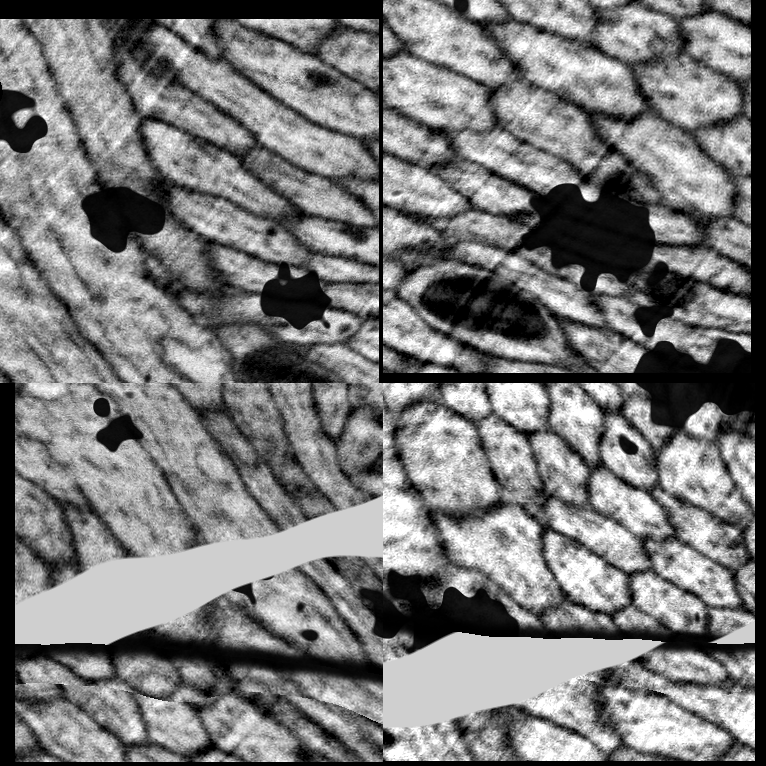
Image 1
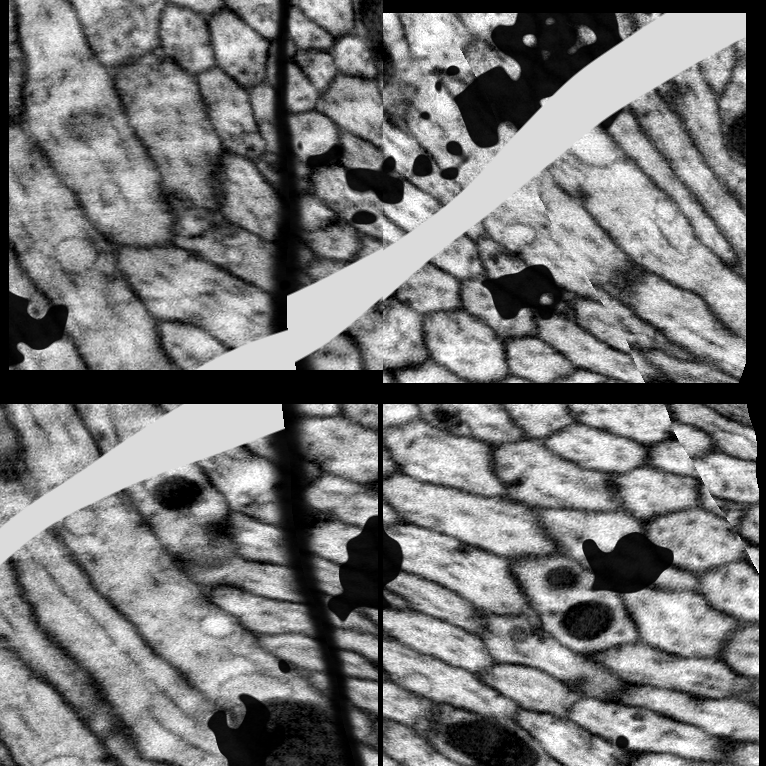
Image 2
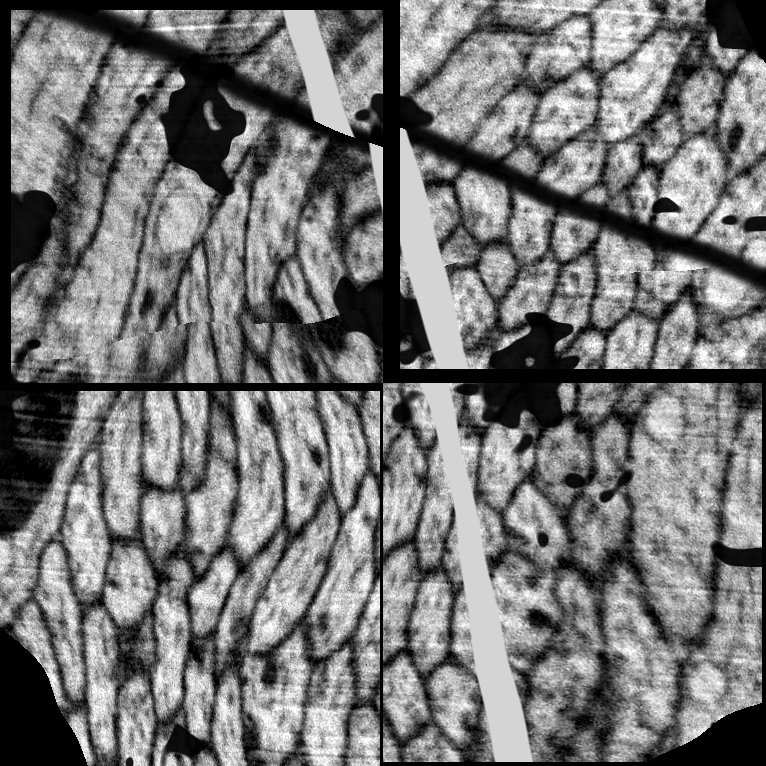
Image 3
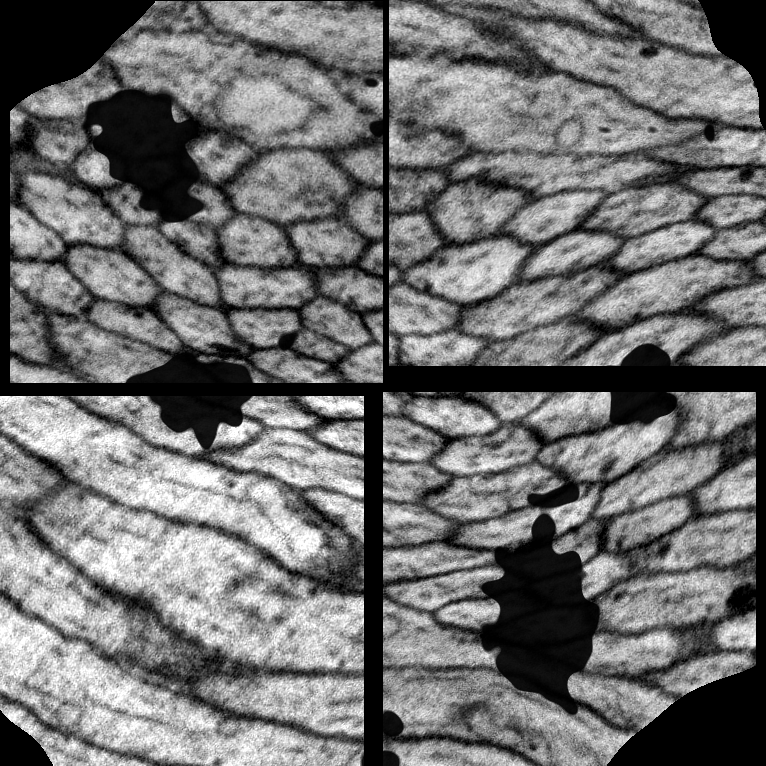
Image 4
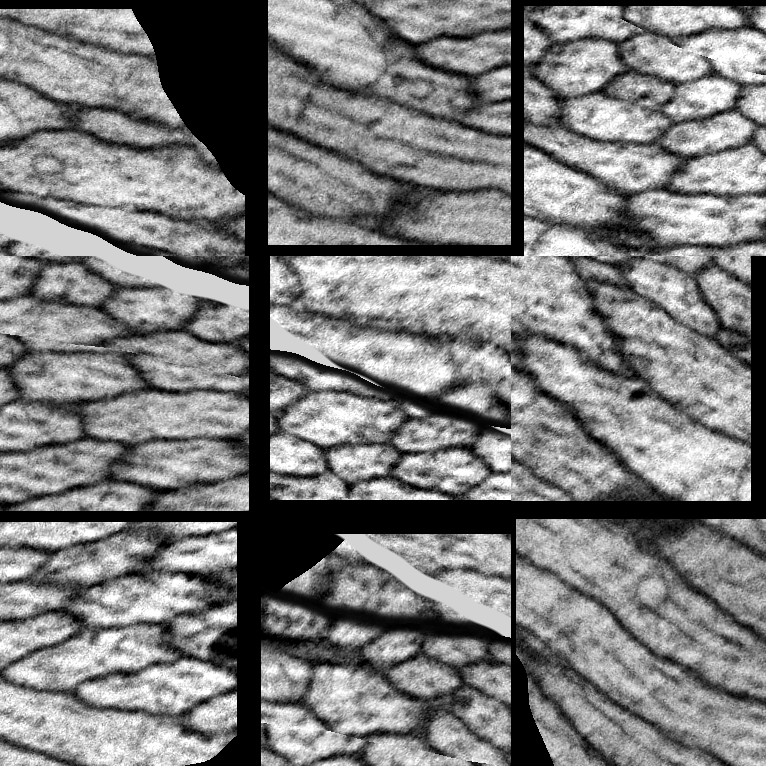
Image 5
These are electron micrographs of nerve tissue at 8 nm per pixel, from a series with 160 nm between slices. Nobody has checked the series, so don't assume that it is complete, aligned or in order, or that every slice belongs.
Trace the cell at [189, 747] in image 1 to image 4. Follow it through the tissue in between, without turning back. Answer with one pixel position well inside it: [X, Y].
[569, 252]

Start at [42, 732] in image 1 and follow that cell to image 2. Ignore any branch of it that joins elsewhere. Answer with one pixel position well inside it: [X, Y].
[455, 462]

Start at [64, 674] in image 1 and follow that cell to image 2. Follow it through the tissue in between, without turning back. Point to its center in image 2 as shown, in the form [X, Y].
[466, 412]

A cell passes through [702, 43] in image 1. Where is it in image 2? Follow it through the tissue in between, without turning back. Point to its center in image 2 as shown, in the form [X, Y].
[748, 482]

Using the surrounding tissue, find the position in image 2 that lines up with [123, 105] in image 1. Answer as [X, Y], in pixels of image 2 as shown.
[125, 522]

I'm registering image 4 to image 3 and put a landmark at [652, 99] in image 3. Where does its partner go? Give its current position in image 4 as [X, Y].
[47, 181]

